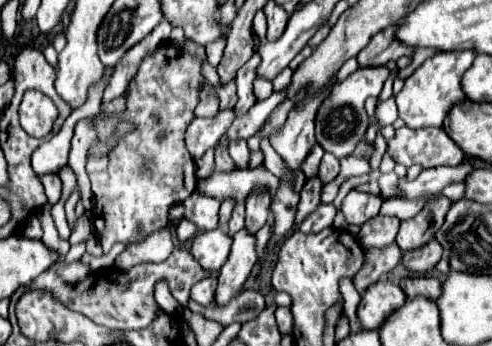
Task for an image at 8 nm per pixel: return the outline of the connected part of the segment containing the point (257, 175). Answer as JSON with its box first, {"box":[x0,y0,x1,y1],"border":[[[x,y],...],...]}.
{"box":[197,164,279,202],"border":[[[261,164],[254,169],[235,169],[229,174],[213,174],[211,178],[199,182],[197,190],[213,198],[219,198],[221,202],[227,198],[231,198],[233,202],[243,202],[247,192],[255,185],[269,186],[273,199],[279,186],[279,179]]]}

